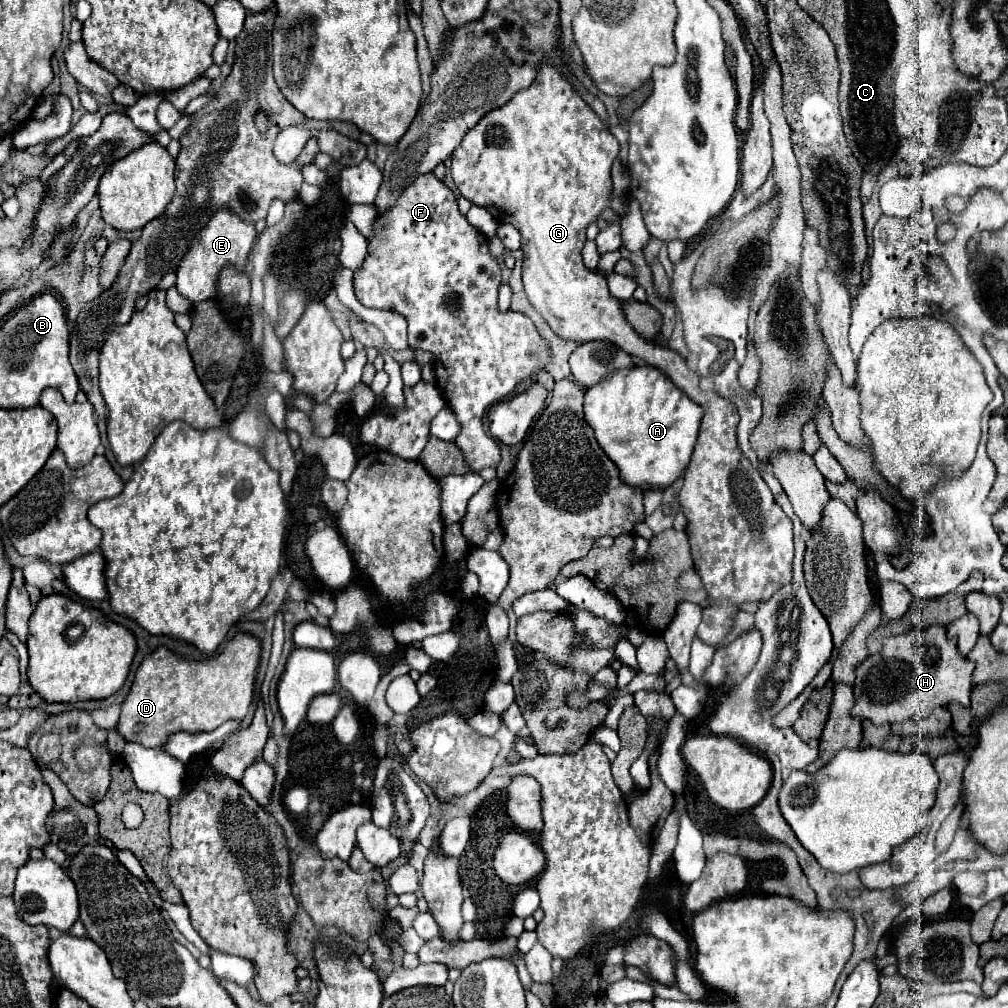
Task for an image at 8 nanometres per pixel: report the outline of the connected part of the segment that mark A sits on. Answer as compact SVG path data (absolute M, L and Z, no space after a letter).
M634 366L628 370L612 372L610 376L604 376L596 386L592 386L586 392L584 416L588 424L594 428L600 448L616 464L622 482L642 490L660 490L672 486L686 472L704 410L698 404L694 404L694 400L690 400L680 388L676 388L672 380L658 368Z

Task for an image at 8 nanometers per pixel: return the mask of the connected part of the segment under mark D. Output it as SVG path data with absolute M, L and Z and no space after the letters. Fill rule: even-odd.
M236 634L216 658L206 658L204 662L182 660L168 648L160 646L142 660L132 688L122 702L116 730L126 742L160 748L174 732L210 732L228 720L242 720L252 704L260 652L260 642L250 634Z

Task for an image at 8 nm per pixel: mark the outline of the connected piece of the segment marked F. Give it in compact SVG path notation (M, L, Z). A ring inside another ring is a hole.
M434 174L418 176L402 192L394 208L386 216L376 218L374 238L368 244L368 258L364 268L354 274L356 298L368 308L396 310L402 314L408 320L408 344L414 350L434 354L436 386L462 424L456 444L464 452L472 472L480 472L486 466L498 466L500 462L500 444L480 428L480 420L490 404L508 398L524 378L536 378L536 372L544 370L550 360L548 346L530 318L512 310L498 312L498 288L500 266L488 250L488 238L458 212L454 192Z

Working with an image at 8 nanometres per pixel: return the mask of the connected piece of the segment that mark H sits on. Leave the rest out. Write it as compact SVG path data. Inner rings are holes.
M942 624L886 638L882 652L868 656L856 668L856 702L850 714L882 726L928 716L934 706L944 706L952 700L970 706L972 670L974 662L958 652L956 640L948 640L946 626Z

